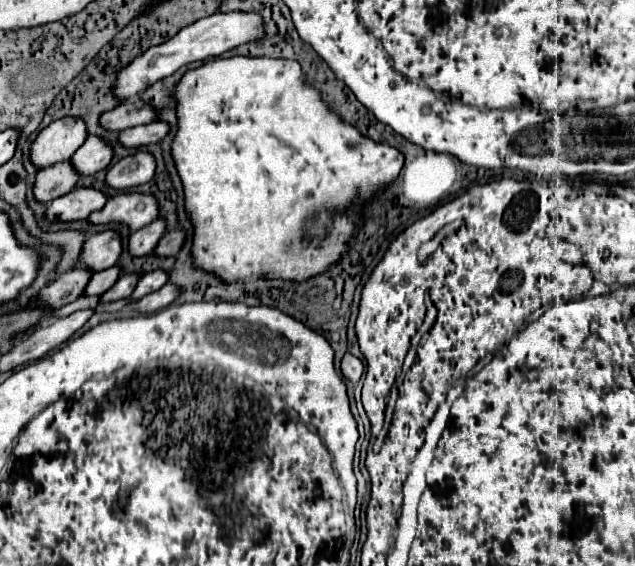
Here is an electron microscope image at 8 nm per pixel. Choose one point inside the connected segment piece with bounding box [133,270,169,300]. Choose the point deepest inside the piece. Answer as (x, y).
(152, 281)

